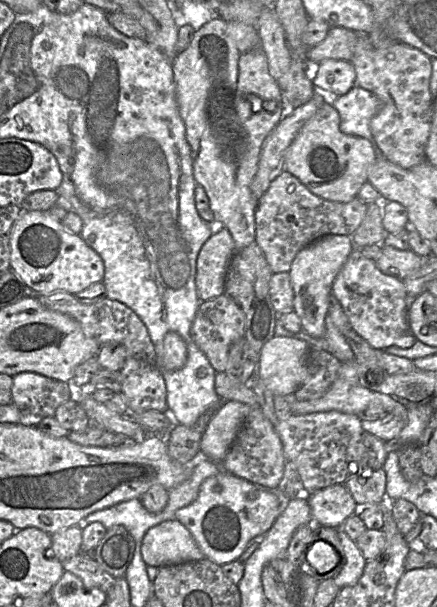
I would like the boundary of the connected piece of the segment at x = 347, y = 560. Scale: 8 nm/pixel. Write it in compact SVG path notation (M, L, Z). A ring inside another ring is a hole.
M338 529L338 534L344 558L341 562L341 568L333 580L341 589L346 586L353 586L359 581L363 575L367 560L362 555L355 541L350 539L342 529Z

